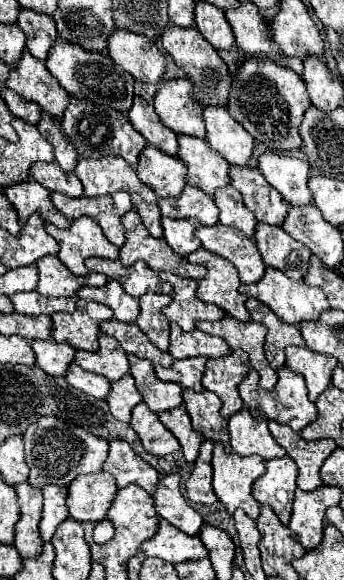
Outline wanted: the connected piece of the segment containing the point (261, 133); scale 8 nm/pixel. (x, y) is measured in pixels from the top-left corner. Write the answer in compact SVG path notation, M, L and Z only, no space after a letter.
M248 57L238 65L230 87L228 113L236 119L258 143L266 145L272 151L292 151L300 149L302 139L298 135L298 125L306 107L310 107L306 85L300 75L290 67L282 67L272 59Z

